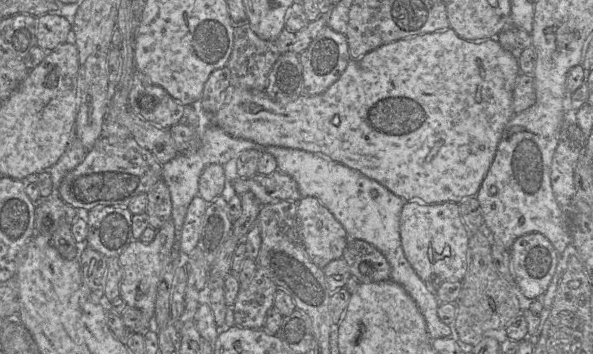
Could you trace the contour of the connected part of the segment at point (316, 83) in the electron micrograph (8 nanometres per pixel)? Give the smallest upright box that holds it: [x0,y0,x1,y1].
[298,25,351,96]

